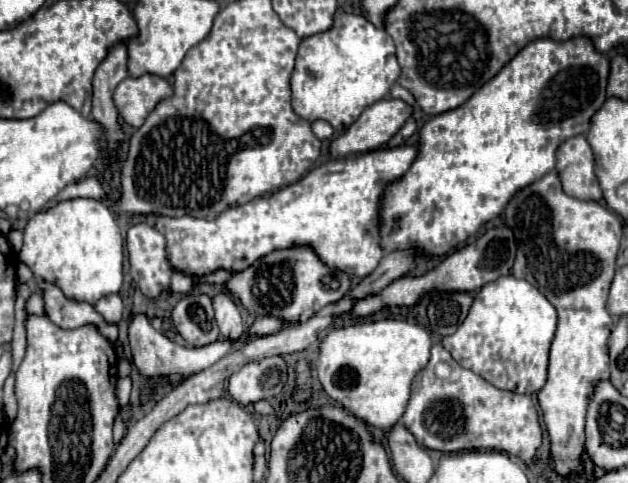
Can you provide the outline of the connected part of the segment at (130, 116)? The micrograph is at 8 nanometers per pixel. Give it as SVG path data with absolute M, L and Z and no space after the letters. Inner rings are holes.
M143 74L139 78L127 76L115 88L113 100L121 118L133 128L139 128L147 120L147 114L151 114L163 98L171 98L171 94L173 86L165 78Z

